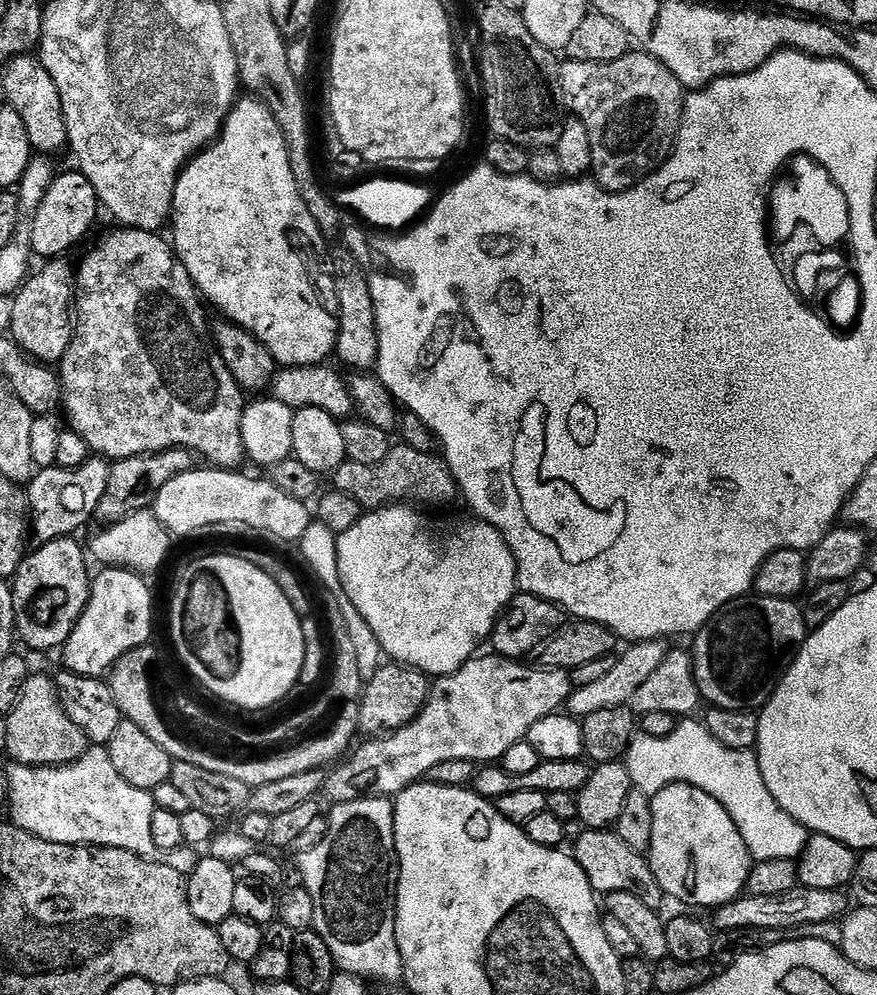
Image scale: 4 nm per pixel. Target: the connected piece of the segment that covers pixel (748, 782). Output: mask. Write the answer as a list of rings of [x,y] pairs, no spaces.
[[[696,718],[677,723],[666,738],[637,734],[622,762],[628,767],[633,789],[645,792],[649,798],[657,796],[671,784],[689,784],[713,796],[724,807],[726,814],[734,818],[734,826],[738,826],[738,834],[742,834],[753,861],[799,861],[808,845],[808,829],[790,818],[790,814],[778,806],[774,794],[770,794],[755,751],[739,752],[722,746],[722,742],[718,742],[708,727],[701,721],[699,724]]]

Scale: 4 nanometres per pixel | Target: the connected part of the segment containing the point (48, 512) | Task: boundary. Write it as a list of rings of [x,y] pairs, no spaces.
[[[89,458],[86,463],[82,466],[78,466],[77,468],[58,468],[55,466],[51,467],[41,467],[39,471],[33,475],[30,483],[27,485],[26,488],[26,495],[28,497],[28,502],[30,505],[30,532],[31,535],[34,537],[37,536],[37,541],[40,544],[45,544],[46,542],[50,542],[51,540],[60,540],[64,536],[72,536],[76,534],[76,531],[79,530],[80,527],[83,526],[84,523],[87,522],[91,516],[95,517],[97,513],[100,511],[100,503],[102,502],[102,498],[106,494],[106,482],[110,482],[110,478],[112,477],[112,469],[110,467],[109,461],[103,458]]]

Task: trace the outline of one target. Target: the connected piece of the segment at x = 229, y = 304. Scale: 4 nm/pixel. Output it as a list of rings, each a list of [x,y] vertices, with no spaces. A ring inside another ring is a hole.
[[[245,98],[237,99],[236,104],[232,107],[232,113],[228,115],[228,121],[224,123],[224,129],[221,130],[219,134],[219,139],[215,142],[208,145],[207,148],[204,149],[203,152],[196,153],[195,156],[192,157],[191,160],[185,164],[184,169],[180,171],[180,177],[178,178],[178,182],[176,183],[176,189],[174,190],[174,202],[172,203],[172,214],[170,217],[170,229],[172,228],[172,236],[170,235],[171,243],[174,245],[174,251],[177,256],[179,256],[180,260],[184,263],[184,268],[190,274],[190,278],[192,279],[193,284],[196,286],[196,291],[200,293],[201,297],[209,305],[213,304],[214,307],[217,308],[218,311],[221,312],[223,319],[225,321],[236,324],[240,328],[244,328],[251,334],[254,338],[258,338],[258,342],[262,342],[262,346],[266,346],[266,350],[270,350],[270,354],[276,359],[277,365],[286,367],[286,368],[297,368],[298,366],[314,366],[315,364],[324,364],[327,361],[327,356],[331,357],[336,350],[336,339],[338,338],[338,334],[340,333],[340,321],[337,319],[335,315],[332,316],[327,312],[326,309],[323,308],[322,305],[316,301],[318,298],[318,288],[308,288],[308,276],[304,276],[304,268],[300,268],[300,260],[296,260],[296,256],[292,256],[292,248],[288,248],[288,240],[284,240],[284,217],[283,212],[286,210],[290,210],[295,206],[299,200],[302,198],[302,185],[296,178],[295,170],[291,166],[291,155],[288,152],[287,144],[283,138],[283,132],[279,128],[278,122],[275,121],[274,114],[271,113],[270,109],[268,109],[267,105],[261,102],[256,98],[248,98],[252,100],[244,100]]]

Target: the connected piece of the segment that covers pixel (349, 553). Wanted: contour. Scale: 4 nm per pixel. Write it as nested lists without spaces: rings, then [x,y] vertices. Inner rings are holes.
[[[401,502],[383,508],[377,508],[361,515],[360,520],[350,530],[339,533],[334,545],[334,559],[338,562],[338,574],[341,575],[342,586],[345,596],[349,597],[357,606],[359,613],[366,618],[366,623],[374,632],[374,637],[380,643],[383,655],[389,661],[397,664],[407,664],[409,668],[416,668],[429,678],[439,678],[454,674],[463,666],[467,660],[473,659],[477,655],[480,643],[487,641],[491,637],[494,626],[504,609],[518,594],[518,581],[516,579],[516,556],[512,548],[504,541],[504,536],[493,525],[485,520],[471,518],[472,520],[431,520],[428,516],[423,516],[421,509],[416,506],[409,506]]]

